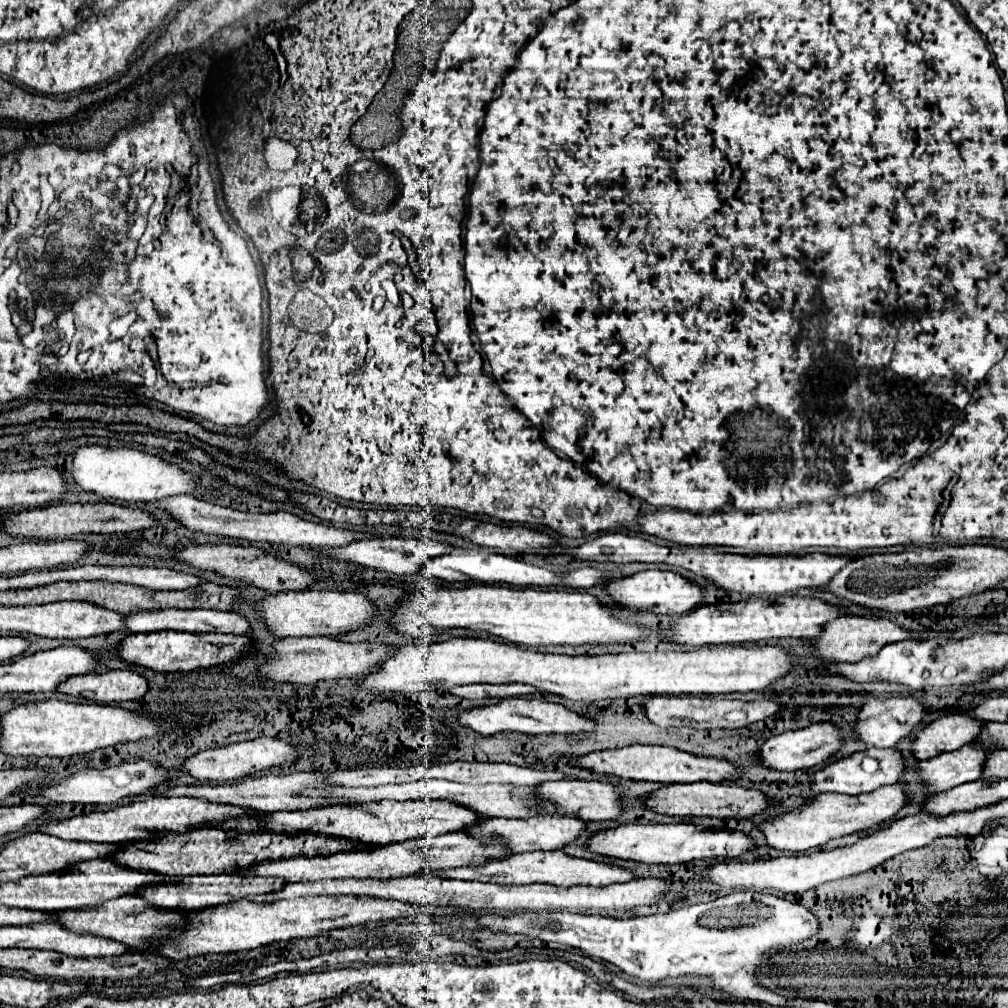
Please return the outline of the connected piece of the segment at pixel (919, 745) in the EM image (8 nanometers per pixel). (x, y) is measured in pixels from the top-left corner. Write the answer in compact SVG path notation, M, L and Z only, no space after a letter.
M963 713L943 715L917 733L911 753L917 759L931 759L939 753L955 751L963 745L969 745L979 735L981 725L983 723L971 721L971 717Z

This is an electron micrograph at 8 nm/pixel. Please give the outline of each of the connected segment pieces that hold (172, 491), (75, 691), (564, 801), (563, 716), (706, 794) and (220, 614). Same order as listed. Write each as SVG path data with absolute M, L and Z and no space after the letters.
M81 447L73 457L75 483L81 491L95 493L103 501L155 501L171 495L193 495L199 489L195 477L183 473L177 465L169 465L155 455L137 449L103 449L103 447Z
M133 671L85 673L79 677L69 677L57 691L103 705L141 699L147 693L147 681Z
M545 781L537 787L539 797L547 797L547 801L555 801L559 809L555 811L557 815L575 815L583 821L605 821L605 819L615 819L621 815L621 799L617 793L617 785L611 783L587 783L587 781Z
M513 697L513 699L501 699L497 703L485 705L485 707L473 707L457 717L457 721L463 727L473 729L475 733L483 737L491 737L497 733L529 733L529 735L541 735L541 733L579 733L579 731L591 731L595 727L595 721L585 719L563 705L547 703L541 699L525 699L525 697Z
M675 783L665 785L645 797L645 807L653 813L669 815L669 817L693 817L693 815L707 815L707 817L735 817L735 819L747 819L761 811L765 811L771 805L771 801L755 789L739 787L739 785L719 785L719 783Z
M151 609L125 617L129 633L143 631L191 631L191 633L233 633L245 635L251 627L247 619L231 611L211 609Z

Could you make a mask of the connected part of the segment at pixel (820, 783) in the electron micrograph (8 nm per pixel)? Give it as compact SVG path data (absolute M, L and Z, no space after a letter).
M869 747L863 753L853 753L849 757L837 759L821 771L815 771L809 777L809 785L813 793L843 793L843 795L861 795L871 793L871 789L879 789L881 785L895 783L905 771L905 763L901 753L895 749L877 749Z

